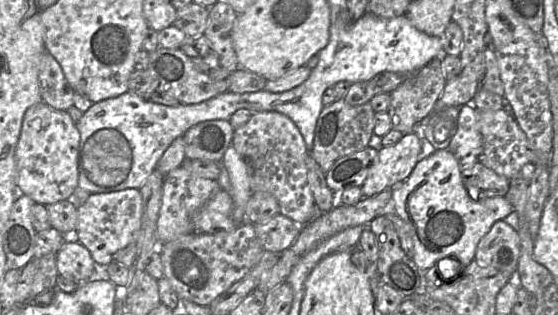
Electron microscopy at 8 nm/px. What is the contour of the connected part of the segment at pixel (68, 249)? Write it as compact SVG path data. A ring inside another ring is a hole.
M66 241L56 254L59 275L86 282L94 271L94 259L79 241Z

